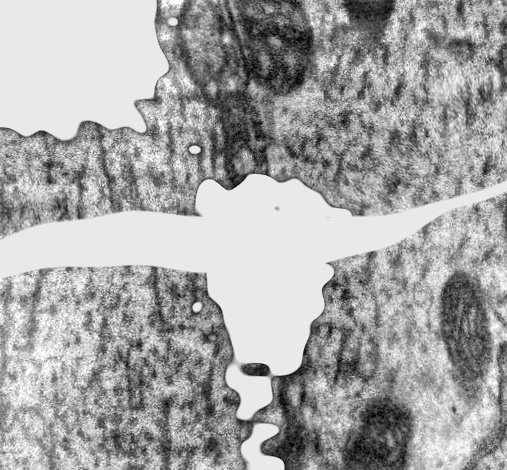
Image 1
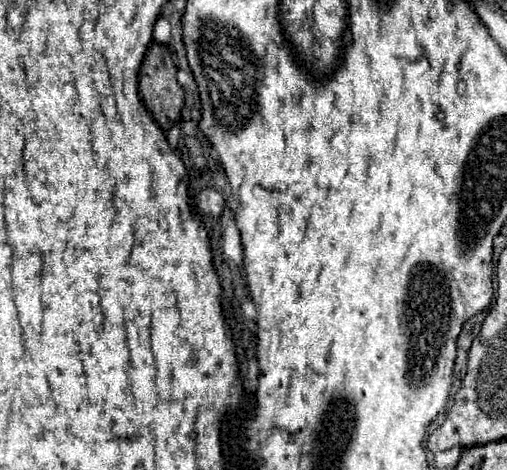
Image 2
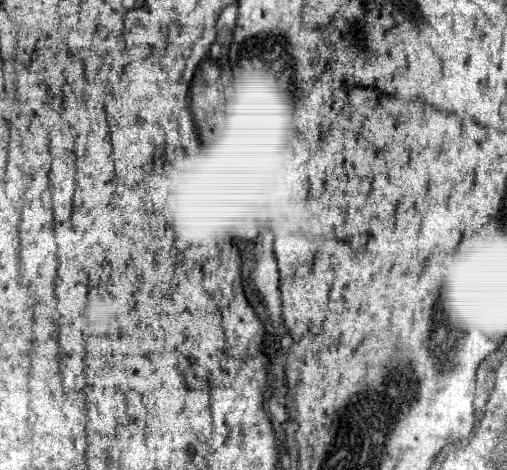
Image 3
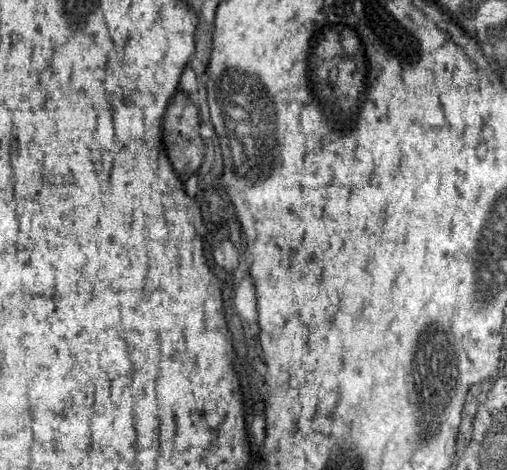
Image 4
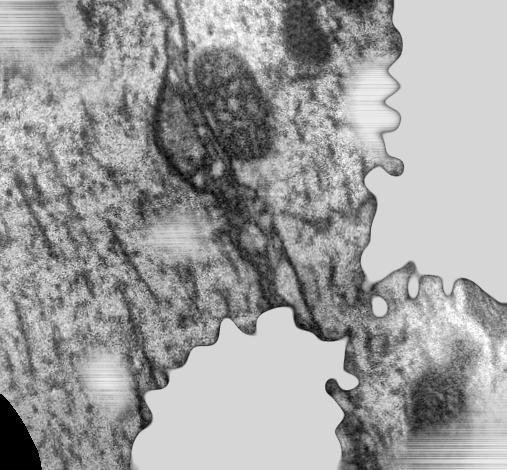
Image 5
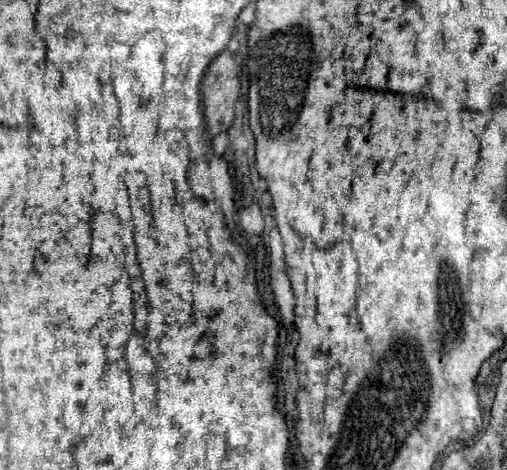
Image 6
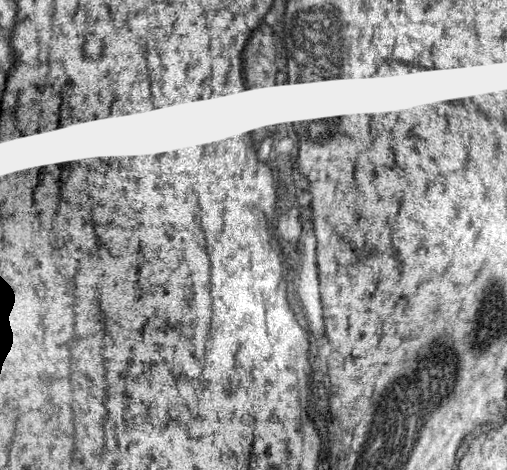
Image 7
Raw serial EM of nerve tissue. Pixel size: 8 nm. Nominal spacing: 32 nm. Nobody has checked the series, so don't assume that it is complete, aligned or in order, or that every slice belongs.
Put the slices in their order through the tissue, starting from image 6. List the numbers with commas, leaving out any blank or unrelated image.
6, 7, 3, 5, 1, 4, 2

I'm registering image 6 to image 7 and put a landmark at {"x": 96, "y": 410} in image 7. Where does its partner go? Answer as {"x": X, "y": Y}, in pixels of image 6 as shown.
{"x": 52, "y": 429}

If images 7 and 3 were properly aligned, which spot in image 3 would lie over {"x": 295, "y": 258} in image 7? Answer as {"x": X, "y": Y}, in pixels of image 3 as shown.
{"x": 253, "y": 251}

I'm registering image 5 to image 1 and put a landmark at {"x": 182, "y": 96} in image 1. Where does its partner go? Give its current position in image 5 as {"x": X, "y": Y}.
{"x": 168, "y": 196}

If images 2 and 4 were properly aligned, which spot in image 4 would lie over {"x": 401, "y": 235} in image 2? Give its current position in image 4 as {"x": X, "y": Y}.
{"x": 412, "y": 301}

